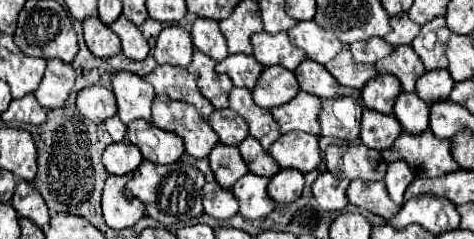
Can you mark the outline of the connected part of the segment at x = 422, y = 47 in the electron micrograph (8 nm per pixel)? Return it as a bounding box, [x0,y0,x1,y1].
[412,16,452,70]

